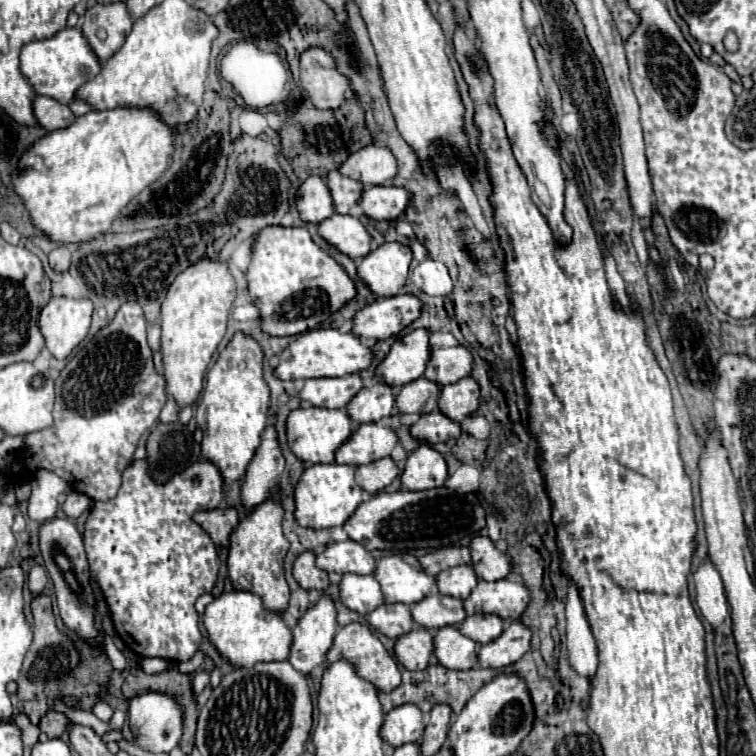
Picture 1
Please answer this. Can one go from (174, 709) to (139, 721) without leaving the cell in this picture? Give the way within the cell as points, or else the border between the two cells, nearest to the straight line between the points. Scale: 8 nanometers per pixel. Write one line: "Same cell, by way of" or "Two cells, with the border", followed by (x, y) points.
Same cell, by way of (155, 711)

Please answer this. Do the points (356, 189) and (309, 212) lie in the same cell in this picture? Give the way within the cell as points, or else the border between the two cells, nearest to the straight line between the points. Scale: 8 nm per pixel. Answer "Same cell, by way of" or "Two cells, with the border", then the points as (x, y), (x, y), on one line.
Two cells, with the border (325, 179), (328, 190), (330, 190), (330, 194), (332, 195), (332, 202), (334, 203), (335, 213)

